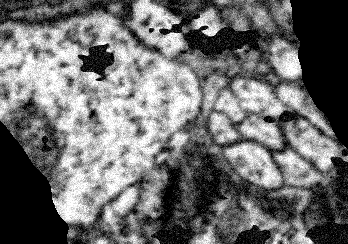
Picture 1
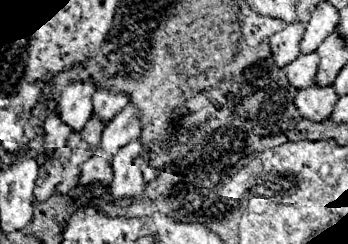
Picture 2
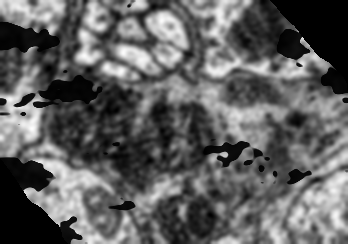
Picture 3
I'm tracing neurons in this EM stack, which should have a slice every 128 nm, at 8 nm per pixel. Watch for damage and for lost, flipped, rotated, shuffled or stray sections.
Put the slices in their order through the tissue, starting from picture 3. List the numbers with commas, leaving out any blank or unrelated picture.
3, 2, 1

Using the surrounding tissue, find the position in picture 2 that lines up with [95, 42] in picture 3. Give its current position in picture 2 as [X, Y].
[114, 203]

